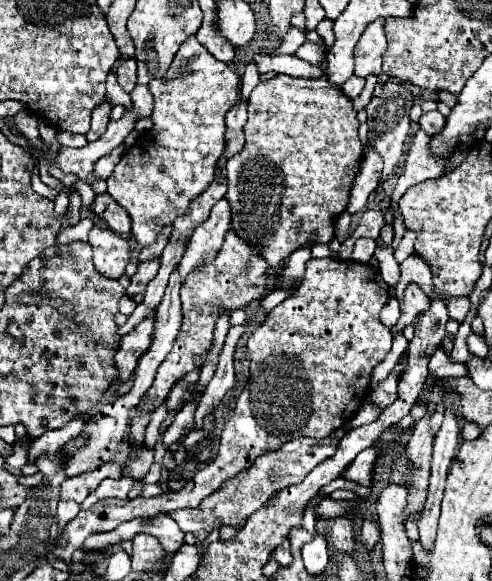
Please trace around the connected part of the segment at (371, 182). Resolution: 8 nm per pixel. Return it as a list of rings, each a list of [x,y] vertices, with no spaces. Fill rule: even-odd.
[[[369,142],[369,152],[365,154],[363,166],[361,166],[361,170],[353,182],[353,188],[351,188],[351,202],[347,206],[349,214],[355,214],[365,206],[367,196],[377,188],[381,170],[383,170],[383,160],[373,152],[373,146]]]

